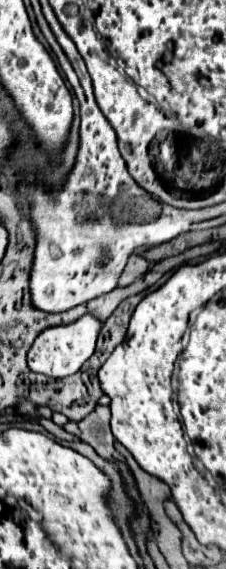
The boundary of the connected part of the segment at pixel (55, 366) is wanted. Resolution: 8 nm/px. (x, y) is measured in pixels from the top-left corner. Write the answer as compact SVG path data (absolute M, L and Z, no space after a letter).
M91 314L81 316L73 324L53 326L53 328L43 330L35 338L35 342L33 342L33 346L27 354L29 368L37 374L45 374L45 376L51 376L51 378L65 378L69 374L75 374L83 366L83 362L93 354L99 330L101 330L101 322L97 318L93 318Z

